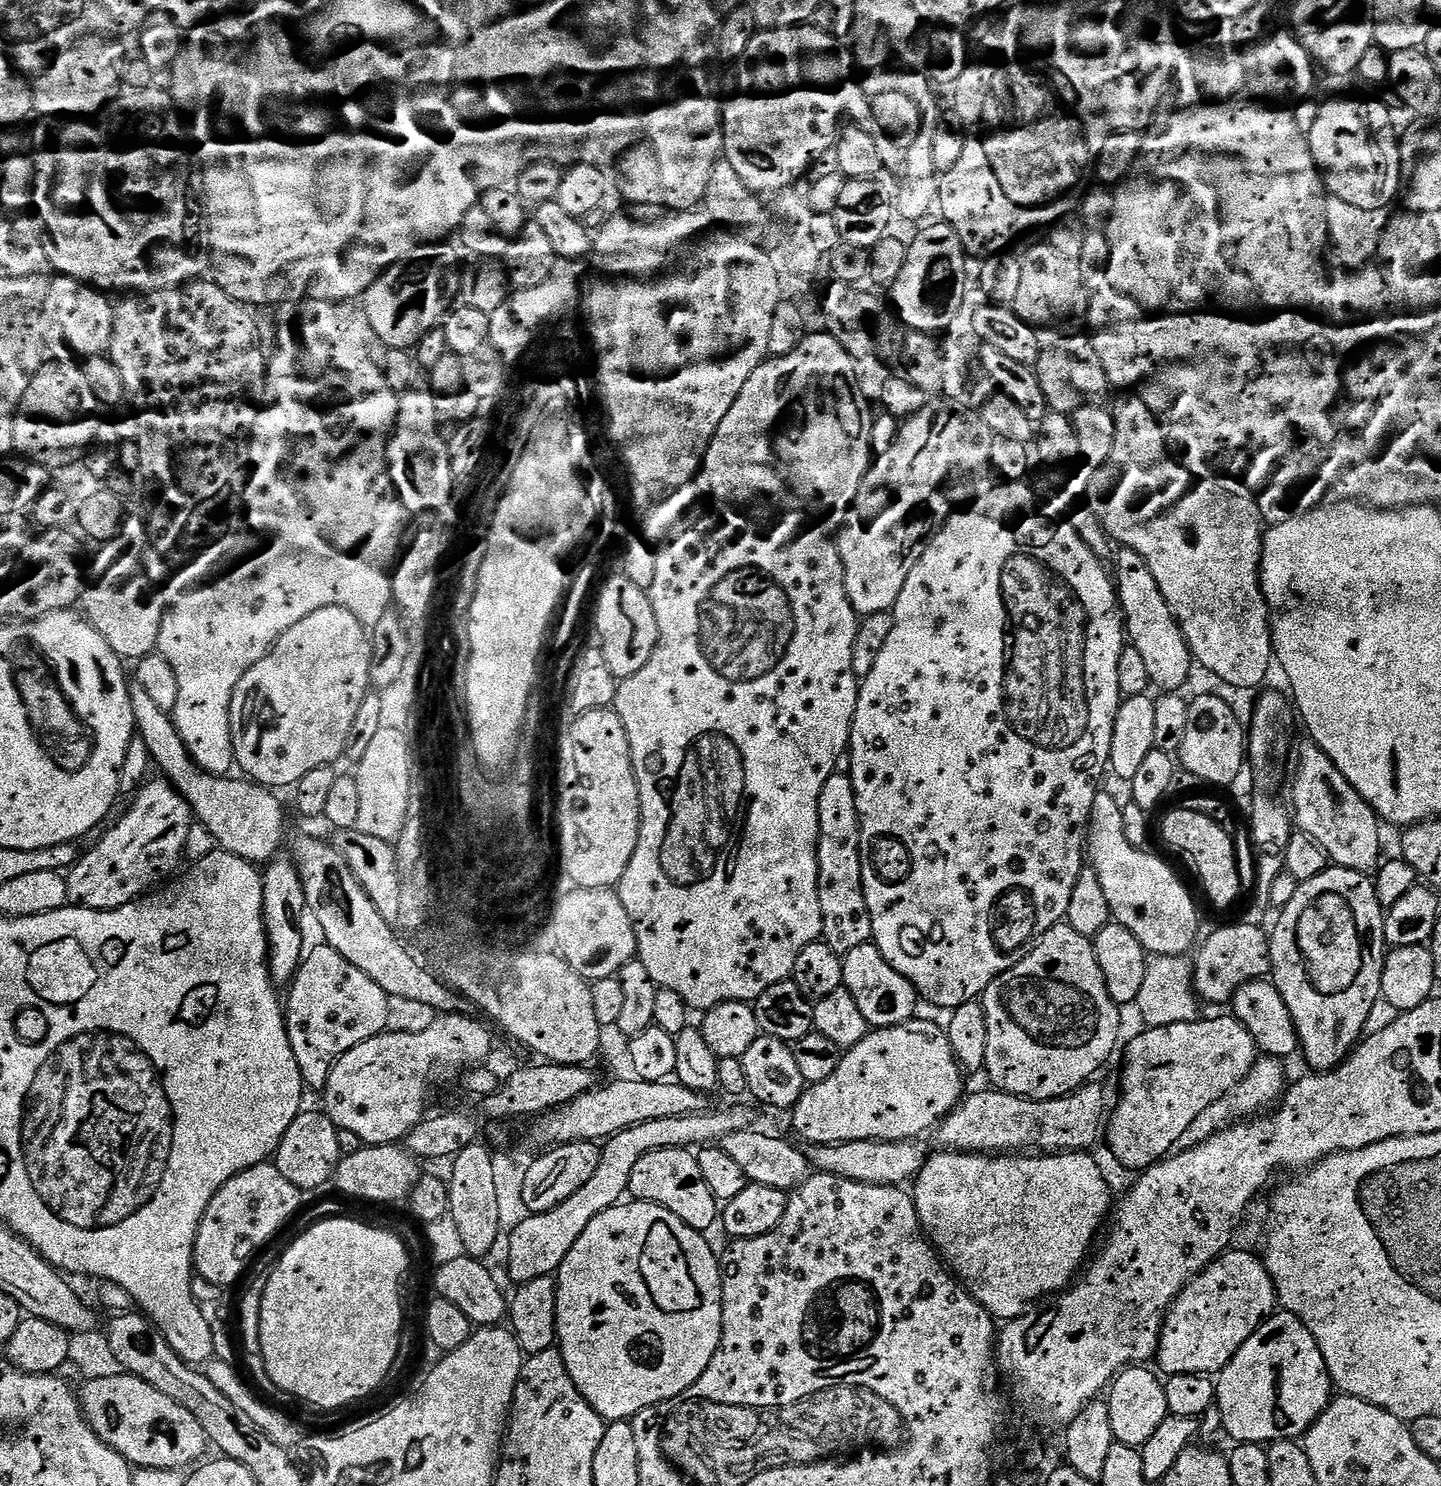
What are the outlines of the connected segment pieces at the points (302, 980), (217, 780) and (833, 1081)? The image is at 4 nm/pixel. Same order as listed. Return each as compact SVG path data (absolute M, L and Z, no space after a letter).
M320 942L317 948L309 947L296 977L292 979L286 992L286 1019L288 1022L288 1037L294 1050L294 1058L298 1058L298 1066L302 1070L302 1078L309 1089L323 1090L328 1085L330 1070L337 1058L354 1050L362 1042L389 1031L388 1015L392 1008L390 997L378 982L363 973L353 963L325 942Z
M131 677L127 686L134 720L139 735L146 742L153 763L163 772L177 792L186 797L197 821L205 825L215 836L217 845L225 852L255 864L271 861L283 848L286 836L284 808L271 789L246 778L216 776L201 770L194 762L185 743L177 732L171 715L159 709L142 682Z
M913 1018L902 1022L898 1026L890 1026L889 1028L871 1029L866 1034L866 1038L862 1038L862 1042L858 1042L858 1046L849 1048L844 1052L842 1062L838 1062L838 1070L834 1070L834 1074L830 1074L830 1078L826 1078L826 1082L818 1082L805 1087L803 1094L800 1095L799 1102L796 1103L796 1107L791 1109L790 1112L792 1128L801 1136L801 1141L809 1144L841 1144L847 1140L850 1142L858 1142L859 1140L885 1140L886 1142L916 1140L920 1138L923 1132L928 1132L931 1128L933 1131L944 1117L950 1115L955 1110L966 1092L966 1089L964 1089L965 1073L962 1071L960 1063L956 1061L956 1055L950 1046L950 1038L947 1031L941 1025L939 1028L932 1020L920 1019Z

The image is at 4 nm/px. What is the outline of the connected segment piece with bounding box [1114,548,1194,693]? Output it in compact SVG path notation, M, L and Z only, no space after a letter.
M1120 548L1115 553L1115 560L1114 583L1120 610L1124 613L1127 639L1131 647L1142 654L1146 671L1152 679L1152 688L1161 693L1180 692L1192 668L1194 669L1192 652L1188 649L1180 624L1174 618L1170 606L1166 606L1166 598L1162 598L1162 590L1158 590L1154 574L1150 574L1150 570L1144 565L1142 554L1134 554L1134 550L1129 548Z

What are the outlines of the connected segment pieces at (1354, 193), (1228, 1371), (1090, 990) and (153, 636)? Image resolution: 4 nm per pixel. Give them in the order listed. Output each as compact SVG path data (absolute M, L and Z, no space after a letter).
M1374 98L1328 100L1320 104L1314 130L1306 135L1316 168L1331 196L1358 206L1358 210L1382 210L1397 203L1402 192L1402 173L1400 142L1392 116Z
M1283 1310L1277 1311L1261 1324L1259 1330L1230 1358L1230 1362L1218 1373L1215 1411L1220 1411L1220 1420L1228 1436L1236 1444L1269 1445L1277 1440L1296 1440L1303 1437L1308 1428L1326 1410L1334 1398L1334 1385L1326 1370L1322 1350L1314 1342L1314 1334L1298 1317Z
M1067 922L1056 924L1028 948L1026 958L994 978L982 997L986 1014L986 1062L983 1071L995 1087L1028 1100L1053 1100L1076 1092L1112 1056L1119 1045L1121 1005L1110 998L1098 966L1095 943Z
M120 556L100 577L96 584L89 583L84 589L82 597L82 612L88 621L110 642L110 650L114 650L121 658L128 662L135 662L157 651L158 634L162 630L162 618L166 611L161 597L154 589L154 581L144 570L143 563L132 556Z

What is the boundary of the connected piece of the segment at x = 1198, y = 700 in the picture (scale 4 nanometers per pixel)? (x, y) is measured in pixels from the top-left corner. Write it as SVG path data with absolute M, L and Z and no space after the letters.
M1196 696L1188 700L1188 724L1186 735L1178 753L1178 764L1192 776L1205 780L1208 784L1232 784L1240 776L1240 771L1246 768L1246 728L1236 717L1236 712L1220 696Z

